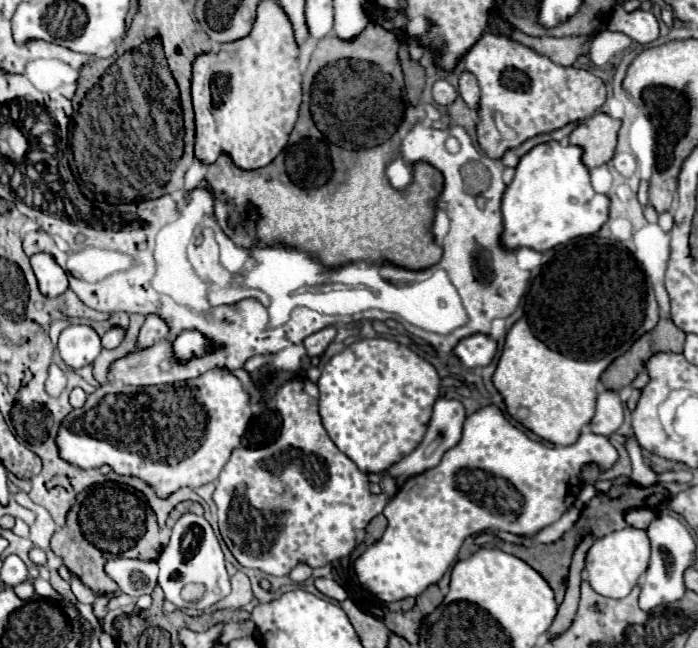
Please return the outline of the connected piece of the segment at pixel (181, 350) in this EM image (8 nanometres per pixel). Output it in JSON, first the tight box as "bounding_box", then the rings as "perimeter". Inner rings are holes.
{"bounding_box":[174,330,210,362],"perimeter":[[[186,330],[174,340],[174,354],[180,362],[190,360],[192,356],[202,356],[210,350],[210,344],[206,338],[202,338],[196,330]]]}

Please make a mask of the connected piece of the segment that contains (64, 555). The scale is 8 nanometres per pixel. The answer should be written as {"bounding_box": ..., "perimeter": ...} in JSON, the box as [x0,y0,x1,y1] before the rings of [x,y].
{"bounding_box":[50,492,118,594],"perimeter":[[[84,492],[80,493],[76,502],[71,506],[70,511],[66,517],[66,523],[62,528],[58,528],[50,540],[50,548],[56,556],[60,556],[64,560],[64,566],[76,574],[94,594],[114,594],[118,588],[116,588],[116,582],[104,572],[104,564],[106,564],[107,556],[104,556],[100,550],[96,550],[92,544],[88,544],[84,538],[82,538],[82,532],[78,528],[78,510],[80,510],[80,500],[82,500]]]}

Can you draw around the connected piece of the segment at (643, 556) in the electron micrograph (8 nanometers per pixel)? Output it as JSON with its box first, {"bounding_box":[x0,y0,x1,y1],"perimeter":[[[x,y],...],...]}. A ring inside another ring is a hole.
{"bounding_box":[586,526,650,598],"perimeter":[[[626,526],[592,544],[592,548],[586,554],[586,572],[588,572],[586,580],[600,596],[624,598],[630,594],[642,572],[648,568],[648,558],[650,558],[650,540],[646,530]]]}

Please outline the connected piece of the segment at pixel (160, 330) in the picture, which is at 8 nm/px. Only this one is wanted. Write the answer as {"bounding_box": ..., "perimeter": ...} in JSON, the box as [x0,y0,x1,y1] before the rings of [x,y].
{"bounding_box":[136,314,168,350],"perimeter":[[[156,314],[146,316],[146,322],[140,328],[140,336],[138,336],[138,342],[136,342],[136,350],[150,348],[154,342],[162,340],[166,334],[168,334],[168,326],[164,324],[164,320],[160,316],[156,316]]]}

